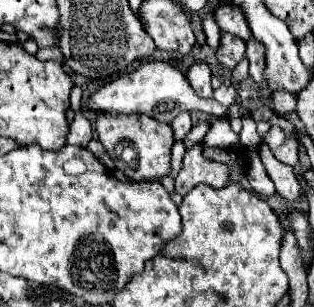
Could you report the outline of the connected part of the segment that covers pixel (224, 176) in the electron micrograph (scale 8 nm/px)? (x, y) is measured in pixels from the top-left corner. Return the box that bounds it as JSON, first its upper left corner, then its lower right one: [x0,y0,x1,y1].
[174,144,230,196]

